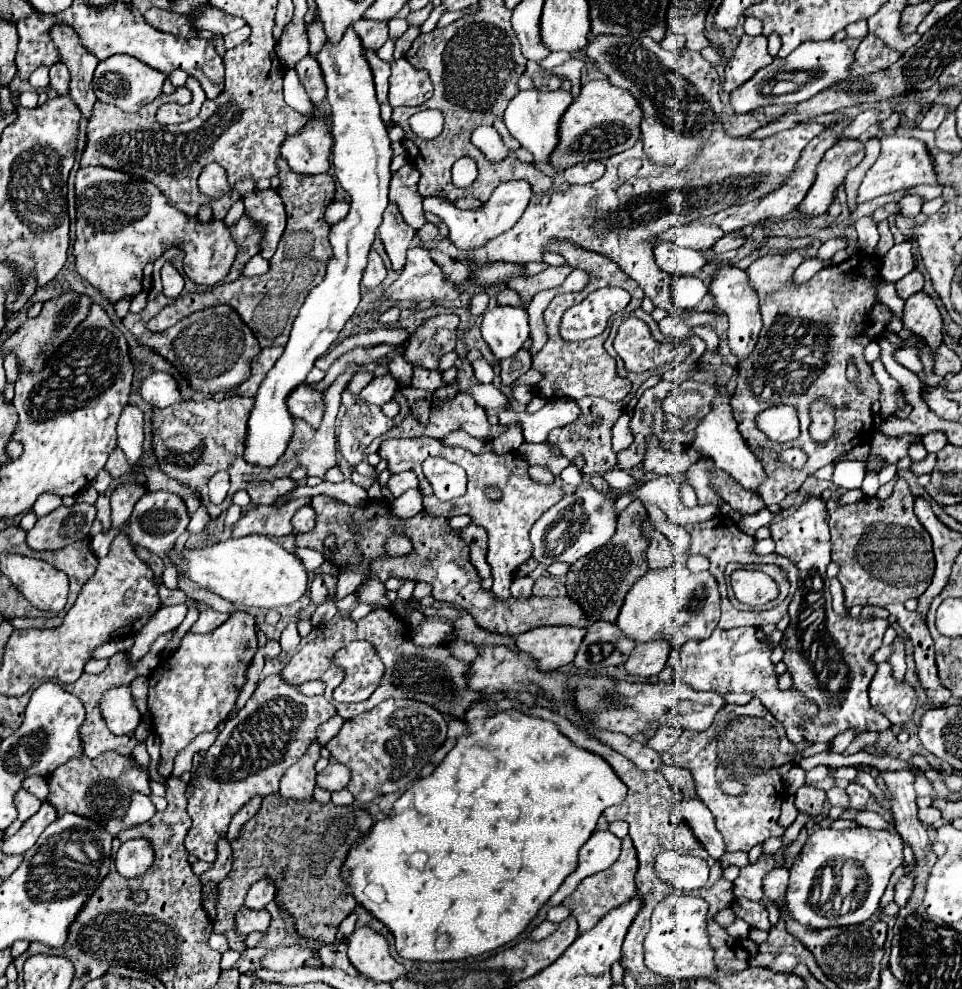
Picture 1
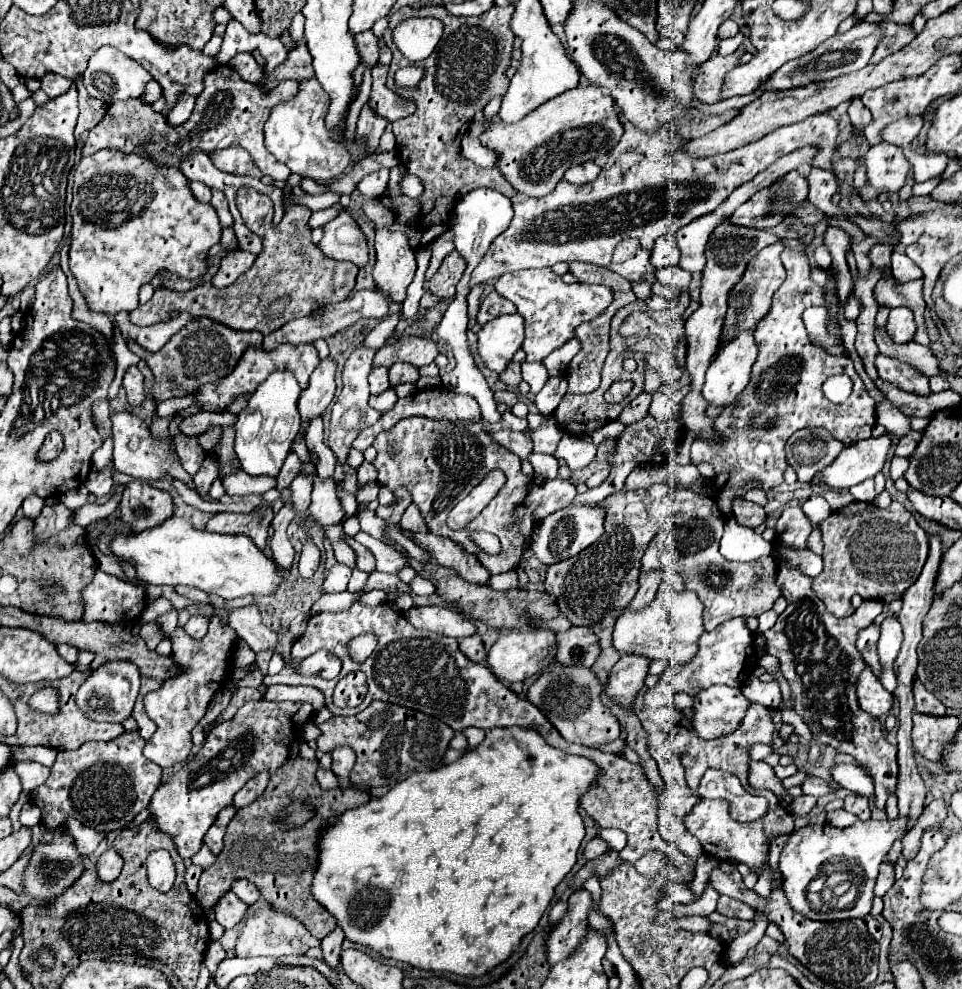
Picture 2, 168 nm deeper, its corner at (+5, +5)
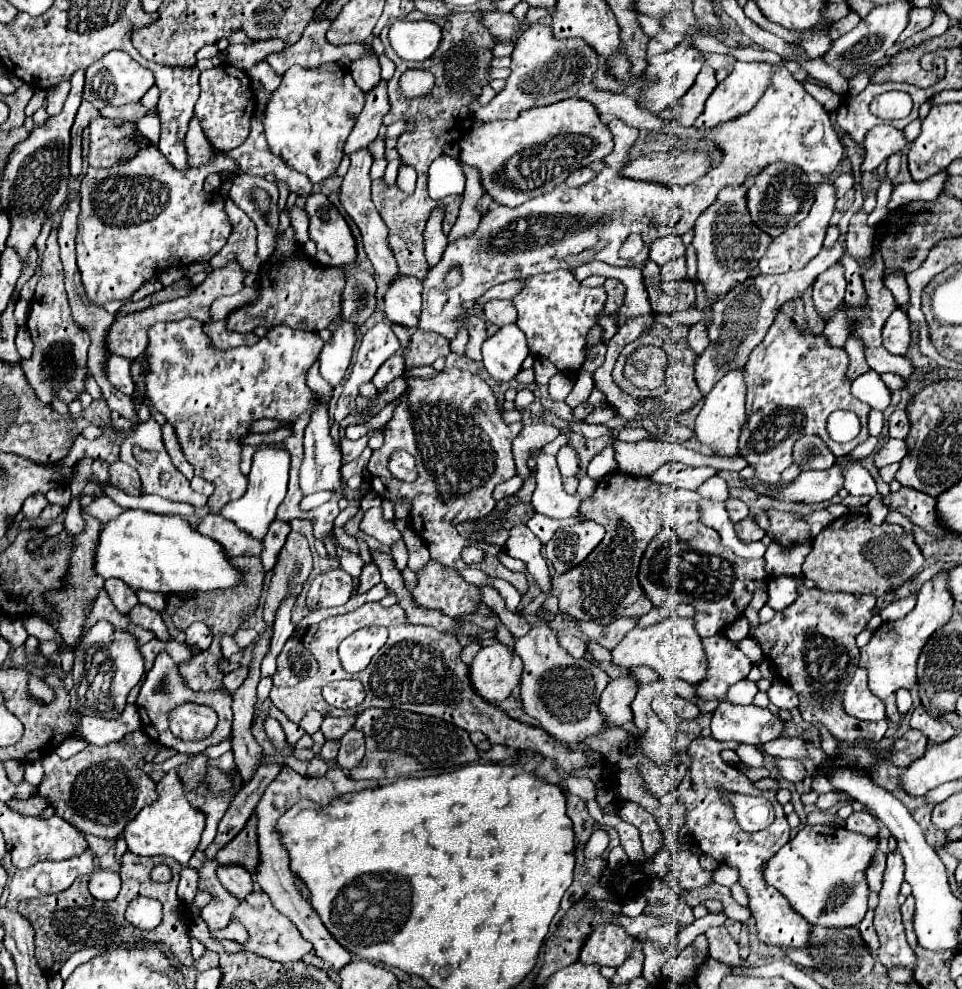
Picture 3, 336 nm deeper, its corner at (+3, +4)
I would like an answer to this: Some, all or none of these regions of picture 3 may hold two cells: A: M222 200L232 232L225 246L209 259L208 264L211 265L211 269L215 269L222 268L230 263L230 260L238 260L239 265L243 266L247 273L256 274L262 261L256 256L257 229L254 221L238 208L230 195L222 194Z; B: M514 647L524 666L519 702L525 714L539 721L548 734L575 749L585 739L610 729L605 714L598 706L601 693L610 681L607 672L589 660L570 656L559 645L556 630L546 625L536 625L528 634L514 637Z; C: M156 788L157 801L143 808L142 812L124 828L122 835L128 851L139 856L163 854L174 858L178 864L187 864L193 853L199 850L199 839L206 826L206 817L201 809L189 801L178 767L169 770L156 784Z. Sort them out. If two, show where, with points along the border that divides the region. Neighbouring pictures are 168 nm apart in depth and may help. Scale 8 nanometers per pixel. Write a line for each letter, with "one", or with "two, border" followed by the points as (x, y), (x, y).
A: one
B: one
C: one

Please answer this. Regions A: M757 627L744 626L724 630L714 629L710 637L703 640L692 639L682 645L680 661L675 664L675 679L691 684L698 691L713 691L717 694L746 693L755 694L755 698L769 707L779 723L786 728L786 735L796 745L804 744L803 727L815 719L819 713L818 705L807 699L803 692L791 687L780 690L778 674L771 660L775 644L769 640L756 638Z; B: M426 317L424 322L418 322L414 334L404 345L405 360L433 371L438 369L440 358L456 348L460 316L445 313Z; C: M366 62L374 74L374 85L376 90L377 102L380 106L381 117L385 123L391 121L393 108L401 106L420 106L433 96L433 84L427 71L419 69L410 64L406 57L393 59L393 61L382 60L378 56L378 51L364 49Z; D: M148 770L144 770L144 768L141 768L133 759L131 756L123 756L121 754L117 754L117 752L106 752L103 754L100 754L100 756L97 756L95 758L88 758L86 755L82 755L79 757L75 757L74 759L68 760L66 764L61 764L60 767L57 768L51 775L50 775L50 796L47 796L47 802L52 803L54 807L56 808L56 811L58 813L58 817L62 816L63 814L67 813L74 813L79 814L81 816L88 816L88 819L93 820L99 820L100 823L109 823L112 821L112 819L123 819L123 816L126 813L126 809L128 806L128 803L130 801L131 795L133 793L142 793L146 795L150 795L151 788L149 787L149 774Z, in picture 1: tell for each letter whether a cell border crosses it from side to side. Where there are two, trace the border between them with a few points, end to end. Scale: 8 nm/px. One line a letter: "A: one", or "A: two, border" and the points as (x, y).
A: one
B: one
C: two, border (391, 61), (387, 99), (392, 108)
D: one

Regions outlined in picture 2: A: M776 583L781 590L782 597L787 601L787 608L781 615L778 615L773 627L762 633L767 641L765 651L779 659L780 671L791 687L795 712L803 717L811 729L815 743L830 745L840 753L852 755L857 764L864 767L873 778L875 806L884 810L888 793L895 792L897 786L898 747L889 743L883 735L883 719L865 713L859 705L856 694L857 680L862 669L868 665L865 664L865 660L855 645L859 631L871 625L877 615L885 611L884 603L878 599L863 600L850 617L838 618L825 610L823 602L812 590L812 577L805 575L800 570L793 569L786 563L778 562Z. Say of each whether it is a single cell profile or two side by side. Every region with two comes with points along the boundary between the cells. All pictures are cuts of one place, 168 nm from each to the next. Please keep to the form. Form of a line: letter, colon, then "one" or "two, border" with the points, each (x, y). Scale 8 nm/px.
A: one

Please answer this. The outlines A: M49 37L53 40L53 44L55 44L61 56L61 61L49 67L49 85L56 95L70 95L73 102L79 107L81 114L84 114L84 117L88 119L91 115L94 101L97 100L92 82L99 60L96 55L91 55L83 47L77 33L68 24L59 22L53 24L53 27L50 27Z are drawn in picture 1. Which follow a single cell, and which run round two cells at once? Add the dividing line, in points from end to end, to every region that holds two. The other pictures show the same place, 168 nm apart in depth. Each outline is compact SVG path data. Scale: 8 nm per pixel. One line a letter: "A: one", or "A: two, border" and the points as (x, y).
A: two, border (60, 61), (68, 70), (69, 94)

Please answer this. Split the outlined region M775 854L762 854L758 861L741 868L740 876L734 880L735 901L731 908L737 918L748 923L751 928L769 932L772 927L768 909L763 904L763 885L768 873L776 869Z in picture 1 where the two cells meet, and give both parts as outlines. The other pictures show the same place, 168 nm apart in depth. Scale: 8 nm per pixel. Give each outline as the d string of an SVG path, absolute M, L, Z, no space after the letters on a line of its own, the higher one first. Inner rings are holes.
M762 854L758 861L741 868L740 876L734 880L735 899L763 901L763 885L768 873L776 869L775 854Z
M744 898L735 899L731 908L736 913L737 918L741 918L748 923L751 928L757 928L769 932L772 927L768 918L768 909L763 901L750 901Z

